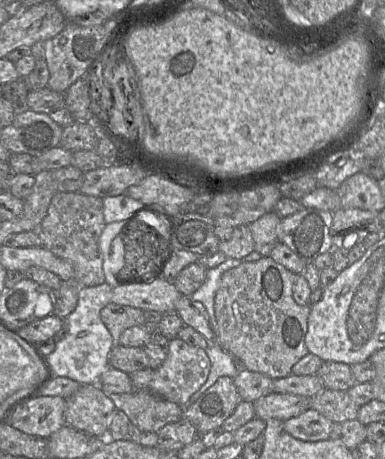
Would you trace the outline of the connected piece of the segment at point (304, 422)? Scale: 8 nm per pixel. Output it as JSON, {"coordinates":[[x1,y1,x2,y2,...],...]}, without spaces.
{"coordinates":[[312,408,283,422,283,427,287,433,306,442,329,439,333,425,331,420]]}

